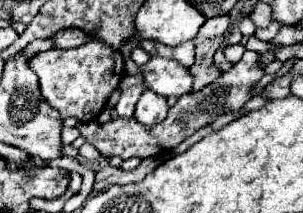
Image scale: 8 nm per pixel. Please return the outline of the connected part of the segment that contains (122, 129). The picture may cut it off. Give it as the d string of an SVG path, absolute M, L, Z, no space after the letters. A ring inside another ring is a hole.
M246 50L242 60L238 64L234 64L228 72L224 72L216 82L204 86L200 92L190 92L178 98L178 102L168 110L168 116L164 122L154 124L154 126L146 126L140 124L134 118L116 118L110 120L108 124L98 124L96 120L90 122L78 122L76 128L80 130L80 136L96 146L100 150L102 156L110 158L114 154L118 154L122 160L128 158L148 158L148 156L156 156L164 150L172 150L176 148L180 142L184 142L186 138L190 138L198 128L214 122L216 118L230 114L230 112L238 112L244 108L244 104L252 98L252 86L264 76L264 64L260 62L260 54Z

